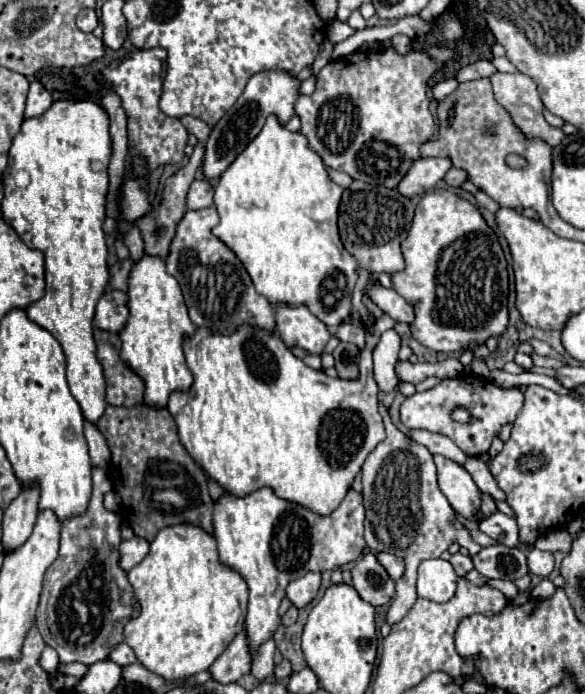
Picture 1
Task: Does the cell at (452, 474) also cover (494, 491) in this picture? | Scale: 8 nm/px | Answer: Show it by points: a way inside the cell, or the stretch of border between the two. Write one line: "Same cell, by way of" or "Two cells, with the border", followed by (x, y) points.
Two cells, with the border (463, 466), (466, 469), (466, 471), (470, 473), (472, 479), (475, 481), (480, 491), (482, 491), (483, 493)

